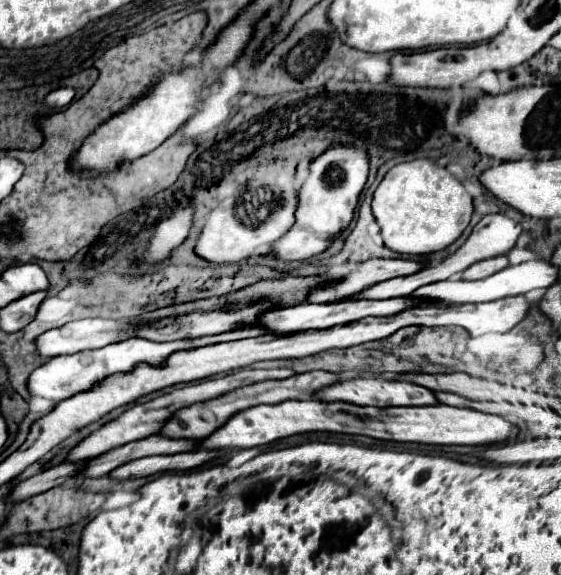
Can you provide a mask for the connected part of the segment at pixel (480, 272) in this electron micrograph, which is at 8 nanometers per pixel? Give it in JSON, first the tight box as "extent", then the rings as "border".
{"extent":[461,256,509,280],"border":[[[497,256],[497,258],[489,258],[489,260],[481,260],[473,266],[469,266],[465,272],[461,272],[461,280],[481,280],[487,278],[499,270],[503,270],[509,264],[509,260],[505,256]]]}

